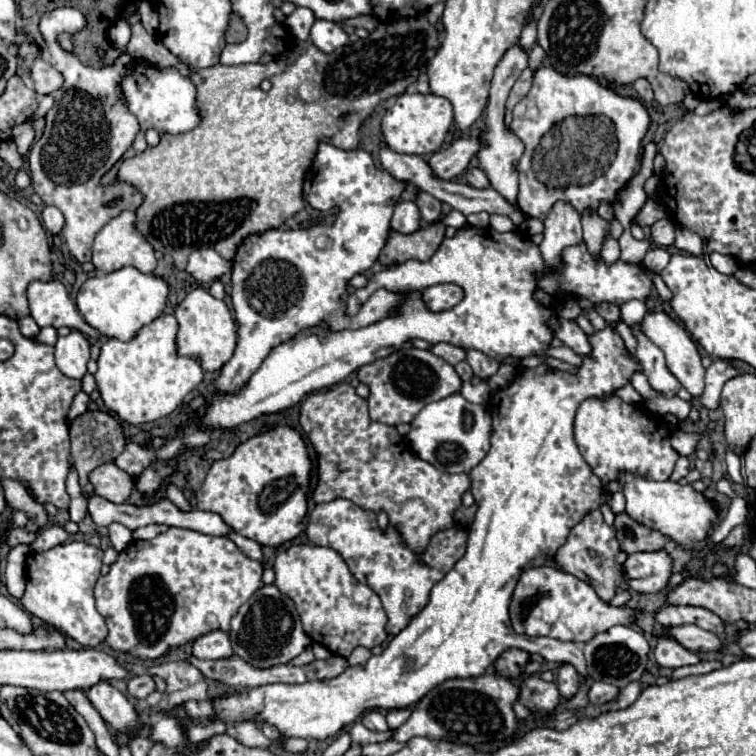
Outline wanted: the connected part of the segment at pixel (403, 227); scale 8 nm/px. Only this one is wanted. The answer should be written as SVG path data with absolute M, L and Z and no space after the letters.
M402 201L394 207L394 215L390 221L392 231L398 233L414 233L420 229L420 211L414 201Z

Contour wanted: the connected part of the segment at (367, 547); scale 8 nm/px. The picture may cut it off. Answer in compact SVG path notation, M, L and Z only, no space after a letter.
M334 499L330 503L316 505L308 517L306 535L314 545L336 549L358 581L360 573L364 575L368 587L382 599L384 611L388 615L386 631L390 635L398 635L426 607L430 589L462 557L468 537L464 529L452 527L434 535L426 553L416 555L400 541L398 533L392 527L388 527L388 531L384 533L376 523L374 513L360 509L348 499Z

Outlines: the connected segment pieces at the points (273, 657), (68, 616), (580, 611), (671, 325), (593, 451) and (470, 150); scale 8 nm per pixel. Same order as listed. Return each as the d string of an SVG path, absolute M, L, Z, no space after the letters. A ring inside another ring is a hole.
M262 585L248 603L244 603L232 617L230 641L234 653L256 669L272 669L276 665L288 665L314 641L304 633L300 615L294 603L282 595L274 585Z
M70 541L44 553L32 553L26 559L26 591L20 603L30 615L64 631L82 647L98 647L108 633L104 617L94 607L92 595L100 577L100 567L102 549L86 541Z
M536 567L528 569L520 575L518 585L512 595L510 603L510 619L512 629L520 635L548 635L560 641L590 641L596 633L606 631L614 625L628 625L632 619L638 617L638 611L628 607L610 607L604 603L590 585L562 573L556 567Z
M650 313L642 319L642 327L644 327L644 333L650 337L650 341L654 341L654 345L658 345L664 355L666 355L666 365L670 369L670 373L682 383L682 387L686 387L692 397L700 397L702 395L702 389L704 389L704 373L706 369L702 367L702 359L700 359L700 353L698 353L698 347L696 343L692 341L692 337L686 333L686 329L676 323L668 313Z
M620 397L604 401L586 399L576 413L574 437L582 457L604 485L616 481L618 471L632 471L654 481L666 481L680 457L670 445L670 429L662 417L648 413L644 407L624 403Z
M460 137L450 147L434 153L428 159L434 175L440 179L454 179L464 173L472 161L472 157L482 149L482 137Z

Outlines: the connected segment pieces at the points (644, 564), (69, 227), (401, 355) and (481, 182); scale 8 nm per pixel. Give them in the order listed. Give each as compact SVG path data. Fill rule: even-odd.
M666 551L634 553L624 563L628 585L638 593L658 593L666 587L672 573L672 559Z
M58 45L52 49L50 55L50 63L54 69L58 69L64 77L64 85L62 89L58 89L58 93L54 93L54 107L46 113L46 127L44 133L38 141L34 141L34 145L30 147L28 153L28 165L30 165L30 177L32 177L32 185L34 191L40 195L40 199L46 205L54 205L64 213L64 229L62 229L62 237L70 249L70 253L80 261L90 261L92 257L92 243L96 233L110 221L114 219L118 213L130 209L136 211L144 197L138 189L130 187L130 185L108 185L102 187L100 179L116 165L116 161L132 147L134 137L138 135L140 127L136 117L122 105L122 91L120 91L120 81L122 77L130 71L132 65L132 57L130 55L122 55L114 65L110 67L102 67L102 69L94 69L94 67L86 67L82 65L72 53L66 53L64 49L60 49ZM114 197L122 197L120 201L114 203L114 207L104 207L106 201L114 199Z
M404 345L392 355L364 365L362 369L358 369L358 379L370 385L370 417L388 425L410 423L424 405L428 405L430 401L440 401L442 397L460 391L462 385L462 379L450 363L446 363L442 357L436 357L430 351L422 351L412 345ZM386 395L400 405L386 405Z
M470 167L470 169L466 171L466 179L468 179L468 183L470 183L472 187L478 187L478 189L484 189L484 187L490 185L488 177L486 177L484 171L478 169L478 167Z

